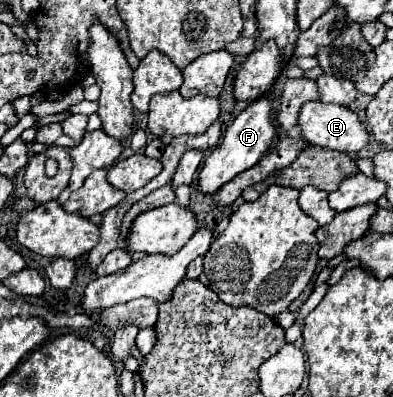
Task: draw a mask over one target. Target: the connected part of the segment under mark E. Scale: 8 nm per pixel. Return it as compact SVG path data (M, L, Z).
M309 101L301 107L299 127L301 127L303 139L309 145L319 145L319 147L341 151L347 155L359 153L369 141L369 133L365 125L359 121L359 117L349 107L343 107L343 105L327 105L321 101Z

